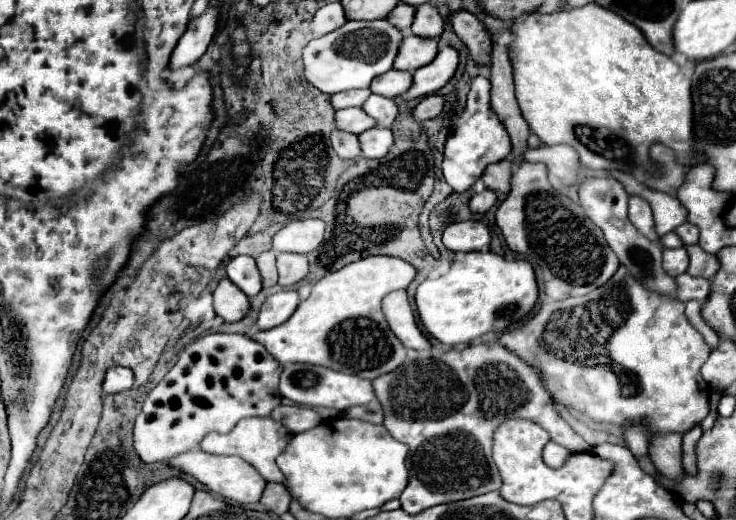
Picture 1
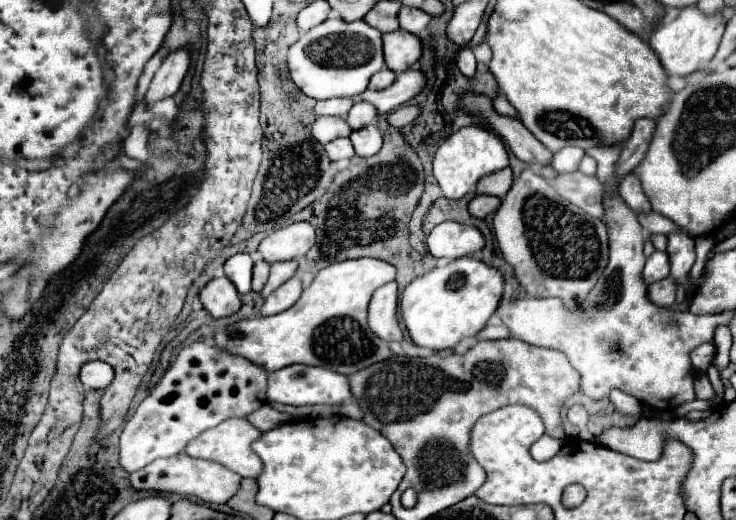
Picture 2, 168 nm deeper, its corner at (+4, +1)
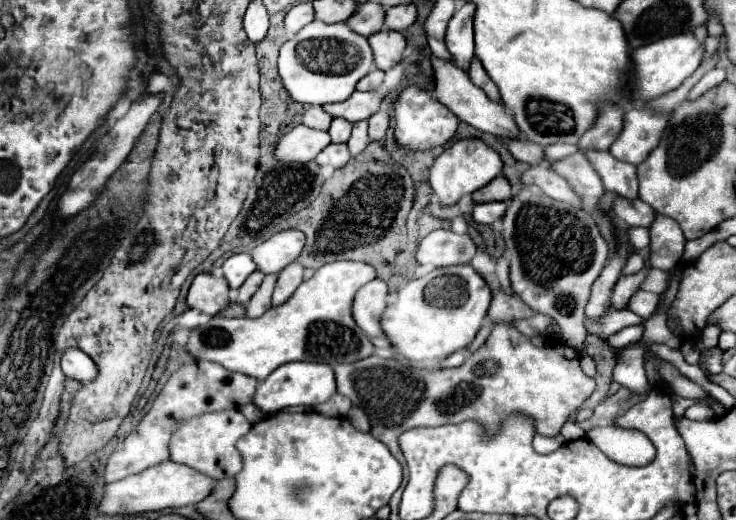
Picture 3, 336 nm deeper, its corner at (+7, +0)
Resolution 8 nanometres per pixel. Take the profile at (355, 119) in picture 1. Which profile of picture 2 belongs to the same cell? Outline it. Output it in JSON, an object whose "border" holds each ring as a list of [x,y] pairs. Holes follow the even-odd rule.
{"border":[[[317,118],[313,124],[313,136],[319,142],[331,142],[341,136],[349,136],[351,126],[347,126],[347,118]]]}

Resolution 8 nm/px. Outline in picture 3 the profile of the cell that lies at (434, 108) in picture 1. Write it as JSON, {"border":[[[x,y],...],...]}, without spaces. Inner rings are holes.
{"border":[[[378,111],[376,115],[372,115],[368,119],[368,137],[370,141],[382,141],[382,137],[386,135],[388,129],[388,113]]]}

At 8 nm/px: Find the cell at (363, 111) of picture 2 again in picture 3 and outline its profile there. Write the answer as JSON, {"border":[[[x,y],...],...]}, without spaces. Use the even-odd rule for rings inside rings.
{"border":[[[334,119],[328,129],[332,143],[346,143],[350,137],[350,131],[352,131],[352,123],[348,123],[344,119]]]}

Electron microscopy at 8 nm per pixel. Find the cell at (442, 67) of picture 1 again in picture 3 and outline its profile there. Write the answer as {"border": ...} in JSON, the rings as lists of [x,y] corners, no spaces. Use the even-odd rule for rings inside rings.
{"border":[[[354,91],[350,95],[350,99],[342,101],[342,103],[332,103],[332,105],[324,105],[324,111],[336,119],[342,117],[346,121],[362,121],[368,119],[370,115],[374,115],[380,109],[380,97],[376,97],[374,93],[360,93]]]}

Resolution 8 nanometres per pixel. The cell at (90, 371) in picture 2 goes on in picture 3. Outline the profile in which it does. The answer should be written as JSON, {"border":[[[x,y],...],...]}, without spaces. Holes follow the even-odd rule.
{"border":[[[78,347],[64,349],[60,365],[62,365],[64,375],[68,375],[68,377],[72,377],[72,379],[76,379],[80,383],[92,381],[96,377],[96,373],[98,373],[94,361],[84,351],[80,351]]]}

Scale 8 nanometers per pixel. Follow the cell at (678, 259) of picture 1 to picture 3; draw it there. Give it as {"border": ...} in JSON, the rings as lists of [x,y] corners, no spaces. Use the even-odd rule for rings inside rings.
{"border":[[[644,267],[640,273],[636,275],[628,275],[628,277],[620,277],[616,283],[616,289],[612,293],[612,309],[626,309],[628,307],[628,299],[640,289],[640,283],[644,281],[648,273],[648,267]]]}

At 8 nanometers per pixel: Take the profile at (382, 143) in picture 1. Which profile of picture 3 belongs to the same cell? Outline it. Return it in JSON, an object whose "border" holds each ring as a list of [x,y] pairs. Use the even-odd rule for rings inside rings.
{"border":[[[356,121],[352,123],[352,135],[348,139],[348,149],[352,155],[358,155],[368,145],[368,123]]]}

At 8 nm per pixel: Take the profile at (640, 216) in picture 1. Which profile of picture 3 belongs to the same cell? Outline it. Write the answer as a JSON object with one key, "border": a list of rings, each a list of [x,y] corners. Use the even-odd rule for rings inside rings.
{"border":[[[580,149],[592,167],[598,171],[604,189],[612,193],[620,193],[622,197],[636,199],[638,197],[638,179],[636,167],[626,161],[618,161],[610,155],[610,151],[596,151],[596,149]]]}

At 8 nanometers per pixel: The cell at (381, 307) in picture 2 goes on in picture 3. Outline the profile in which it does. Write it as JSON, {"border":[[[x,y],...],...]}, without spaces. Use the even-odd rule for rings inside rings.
{"border":[[[374,279],[368,285],[360,287],[352,301],[352,317],[368,337],[382,335],[380,317],[386,309],[386,295],[388,295],[386,283],[382,279]]]}

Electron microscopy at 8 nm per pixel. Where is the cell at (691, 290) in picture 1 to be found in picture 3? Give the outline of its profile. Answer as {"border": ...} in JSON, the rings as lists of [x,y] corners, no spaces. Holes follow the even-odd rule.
{"border":[[[636,291],[628,303],[628,309],[634,311],[636,315],[640,315],[642,319],[648,319],[658,305],[658,295],[656,293],[646,293],[646,291]]]}

